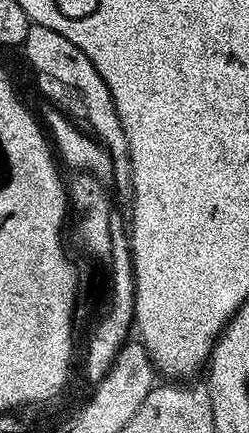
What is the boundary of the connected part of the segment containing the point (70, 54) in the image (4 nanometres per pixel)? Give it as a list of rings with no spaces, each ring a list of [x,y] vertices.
[[[31,25],[30,30],[26,33],[25,50],[27,60],[35,66],[34,70],[37,73],[53,75],[54,79],[68,84],[79,94],[82,114],[90,121],[91,127],[89,126],[89,129],[92,131],[93,137],[97,138],[110,151],[110,159],[114,161],[112,178],[114,177],[115,184],[124,192],[129,191],[130,153],[128,152],[128,140],[124,136],[124,128],[118,119],[112,96],[108,92],[108,84],[104,84],[104,76],[100,76],[100,72],[96,72],[92,60],[88,60],[88,56],[84,56],[84,52],[80,52],[80,48],[76,48],[76,44],[72,44],[72,40],[68,40],[52,28]]]

